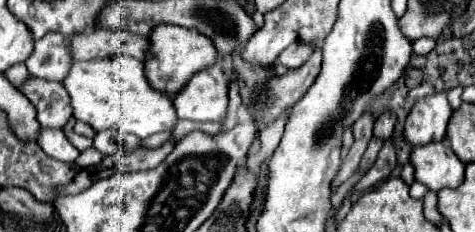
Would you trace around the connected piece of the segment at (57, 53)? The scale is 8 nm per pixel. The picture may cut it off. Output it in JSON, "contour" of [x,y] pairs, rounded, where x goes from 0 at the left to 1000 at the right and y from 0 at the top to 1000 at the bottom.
{"contour":[[[99,147],[91,172],[74,181],[65,250],[53,267],[57,302],[74,336],[128,353],[149,284],[149,233],[141,207],[141,164],[133,147]]]}

